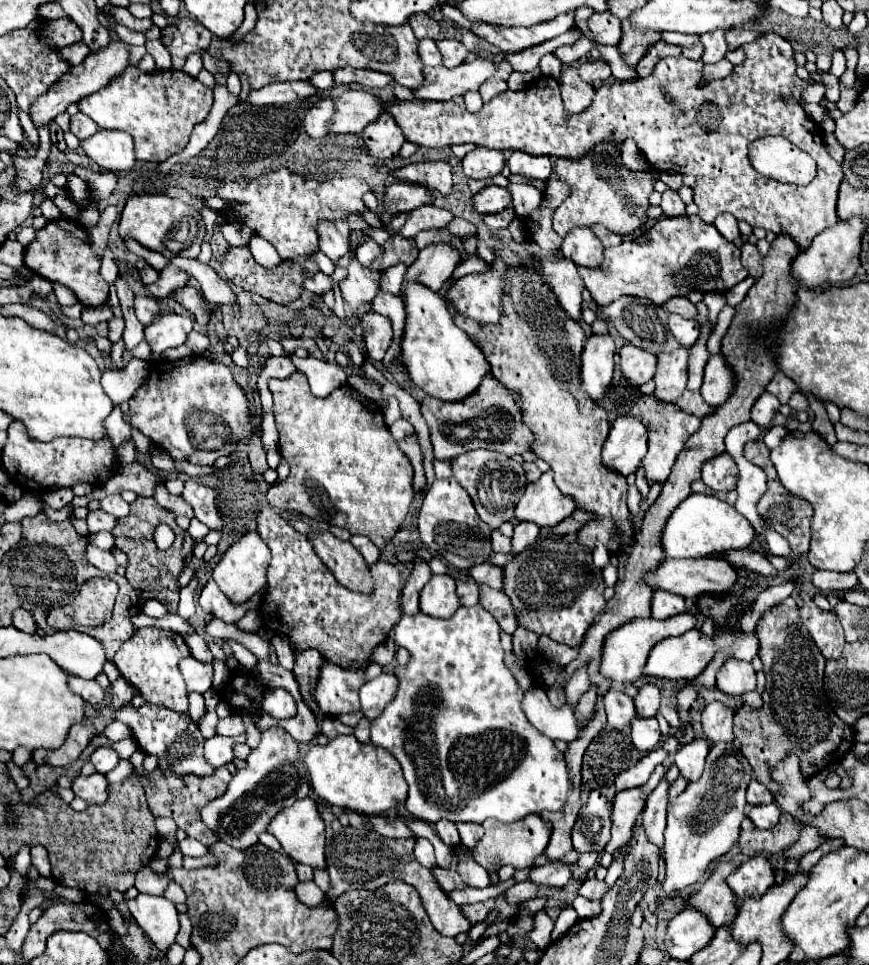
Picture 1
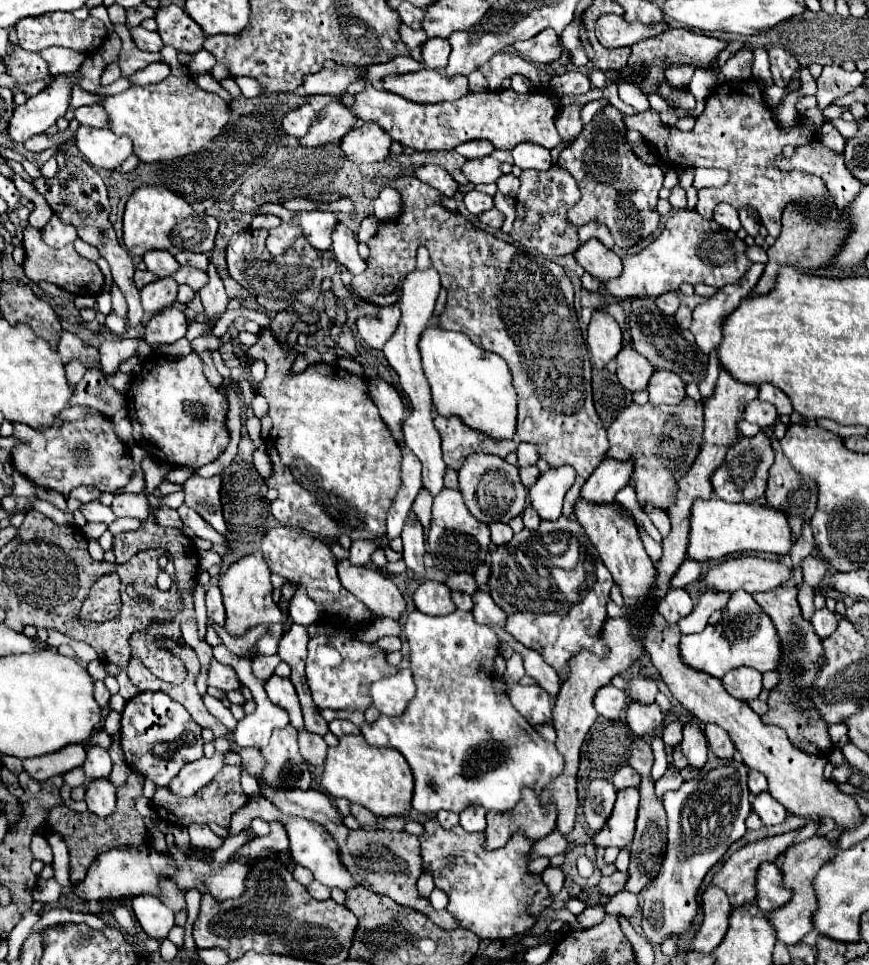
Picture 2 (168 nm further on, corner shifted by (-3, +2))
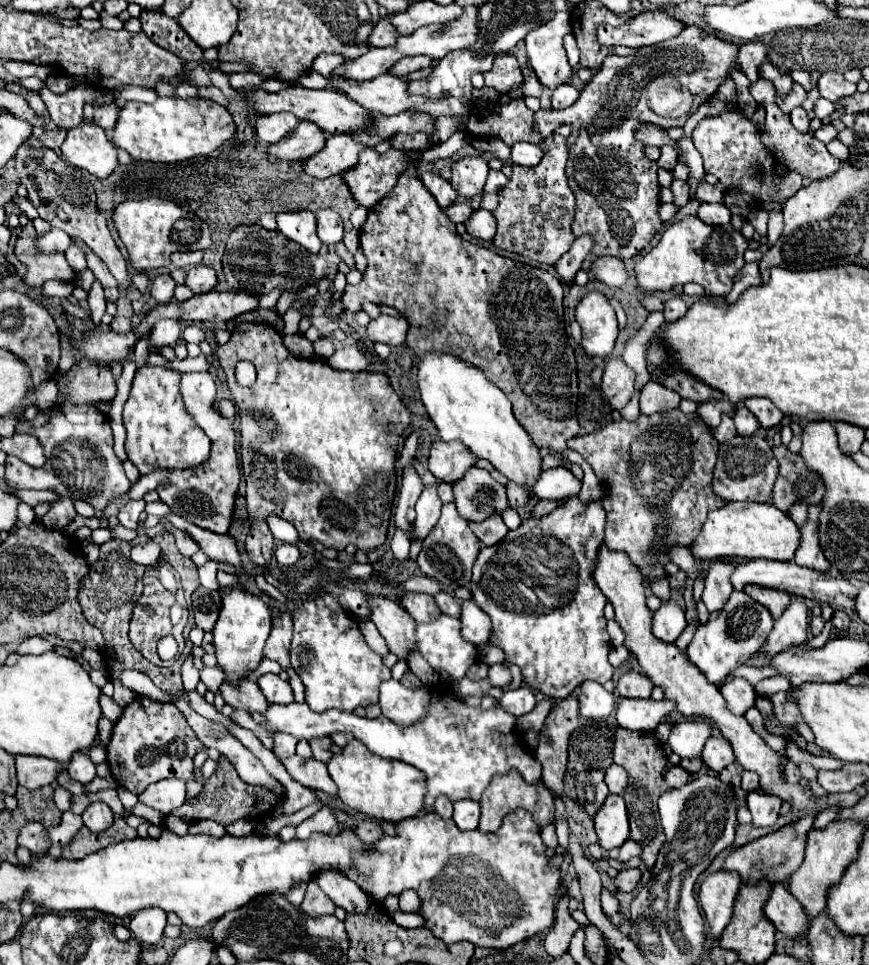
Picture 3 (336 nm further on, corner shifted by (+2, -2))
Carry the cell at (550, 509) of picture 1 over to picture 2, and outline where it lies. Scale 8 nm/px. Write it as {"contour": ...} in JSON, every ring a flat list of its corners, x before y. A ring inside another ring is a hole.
{"contour":[[564,465,542,473,538,481,528,489,530,505,544,521,556,521,562,515,562,501,574,479,574,469,570,465]]}

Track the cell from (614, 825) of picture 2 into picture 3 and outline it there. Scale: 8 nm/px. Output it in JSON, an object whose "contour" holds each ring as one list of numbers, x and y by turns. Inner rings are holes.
{"contour":[[609,795,595,815,595,831,603,849,621,847,629,839,627,807,621,795]]}

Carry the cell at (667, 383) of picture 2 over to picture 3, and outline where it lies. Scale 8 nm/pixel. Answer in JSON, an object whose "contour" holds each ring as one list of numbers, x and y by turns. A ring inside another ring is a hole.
{"contour":[[649,381,641,389,641,401,639,401,639,405,641,405,641,413,643,415,653,415,653,413,675,409,679,405,679,401,681,401,681,397,675,391,663,387,657,381]]}

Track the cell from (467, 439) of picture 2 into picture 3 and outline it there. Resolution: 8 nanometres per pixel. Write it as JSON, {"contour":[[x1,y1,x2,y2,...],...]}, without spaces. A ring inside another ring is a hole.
{"contour":[[435,441,429,451,429,471,435,479,445,483,455,483,465,475,469,467,473,467,477,457,461,443,461,441]]}

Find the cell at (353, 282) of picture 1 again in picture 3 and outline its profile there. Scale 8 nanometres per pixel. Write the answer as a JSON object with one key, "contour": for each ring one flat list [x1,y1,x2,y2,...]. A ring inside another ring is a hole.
{"contour":[[317,209,317,235,325,245,335,245,343,241,343,221,333,209]]}

